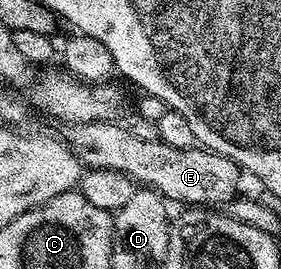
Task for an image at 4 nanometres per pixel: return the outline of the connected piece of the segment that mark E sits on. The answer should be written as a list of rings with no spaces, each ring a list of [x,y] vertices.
[[[120,121],[111,122],[77,122],[69,130],[67,137],[68,149],[76,154],[82,167],[90,170],[121,170],[126,176],[133,179],[134,183],[145,188],[152,188],[165,197],[170,203],[187,202],[193,208],[213,208],[218,204],[227,203],[238,197],[237,185],[241,182],[243,171],[237,163],[232,162],[227,156],[216,154],[213,150],[204,148],[175,148],[166,142],[141,140],[133,134],[128,125],[120,126]]]

